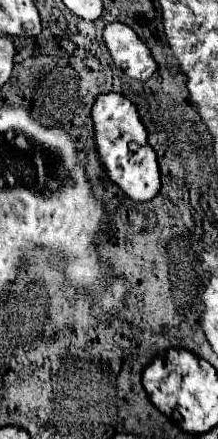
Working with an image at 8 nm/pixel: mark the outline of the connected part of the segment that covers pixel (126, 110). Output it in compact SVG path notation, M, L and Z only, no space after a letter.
M102 93L92 107L94 119L94 143L100 155L100 163L106 169L112 183L116 183L130 199L150 201L160 191L160 171L156 153L146 141L146 129L138 121L138 111L120 93Z

